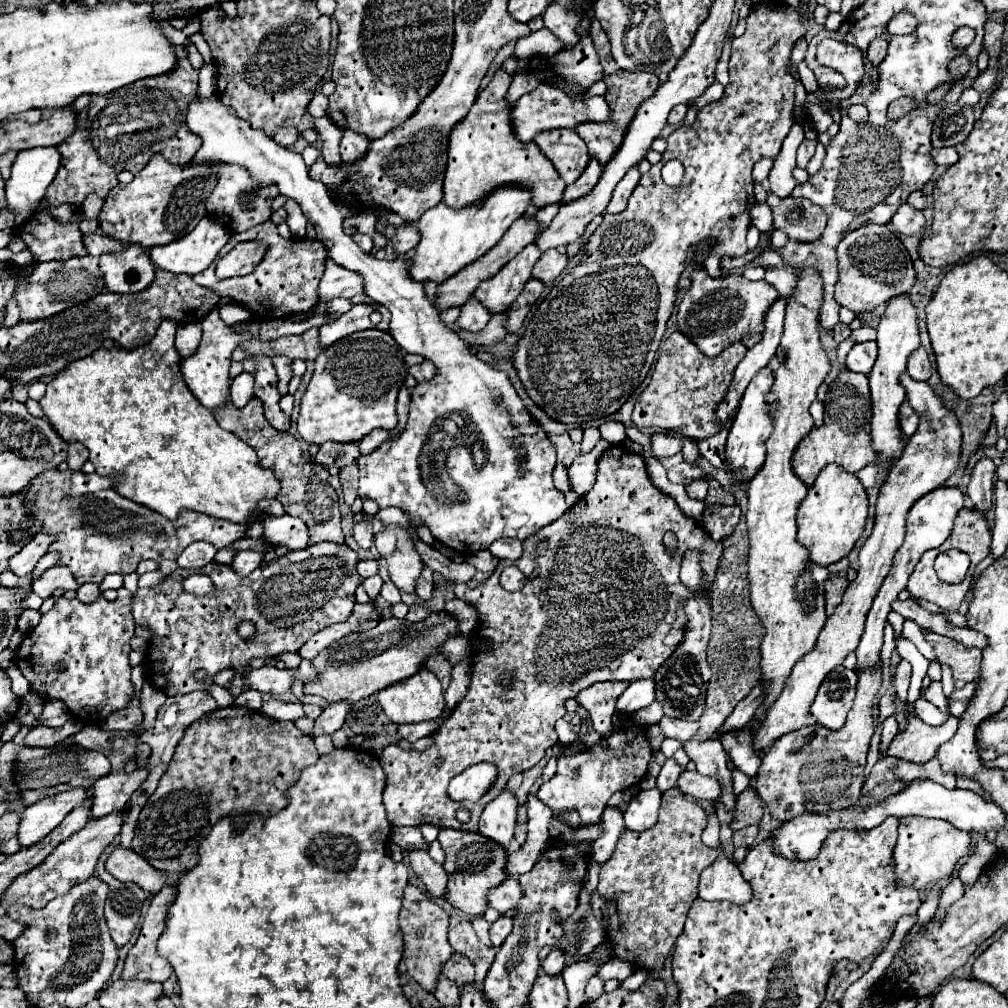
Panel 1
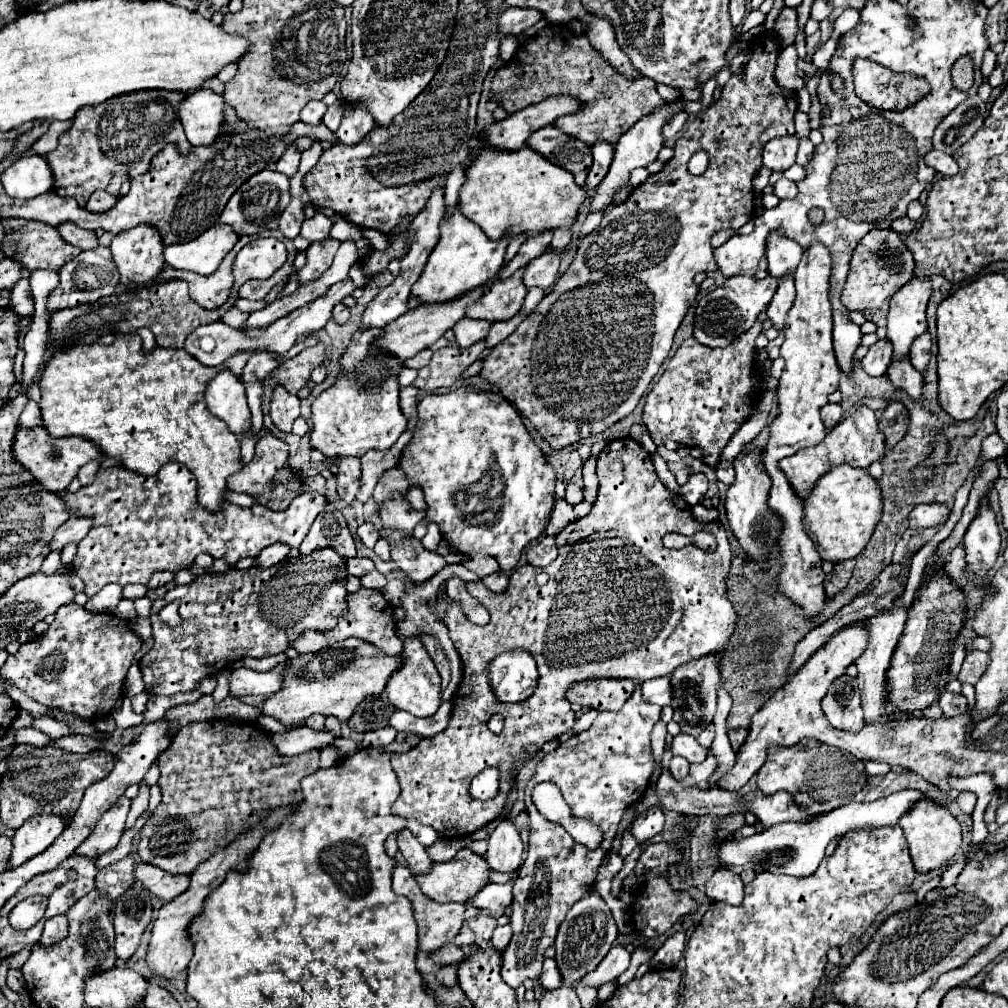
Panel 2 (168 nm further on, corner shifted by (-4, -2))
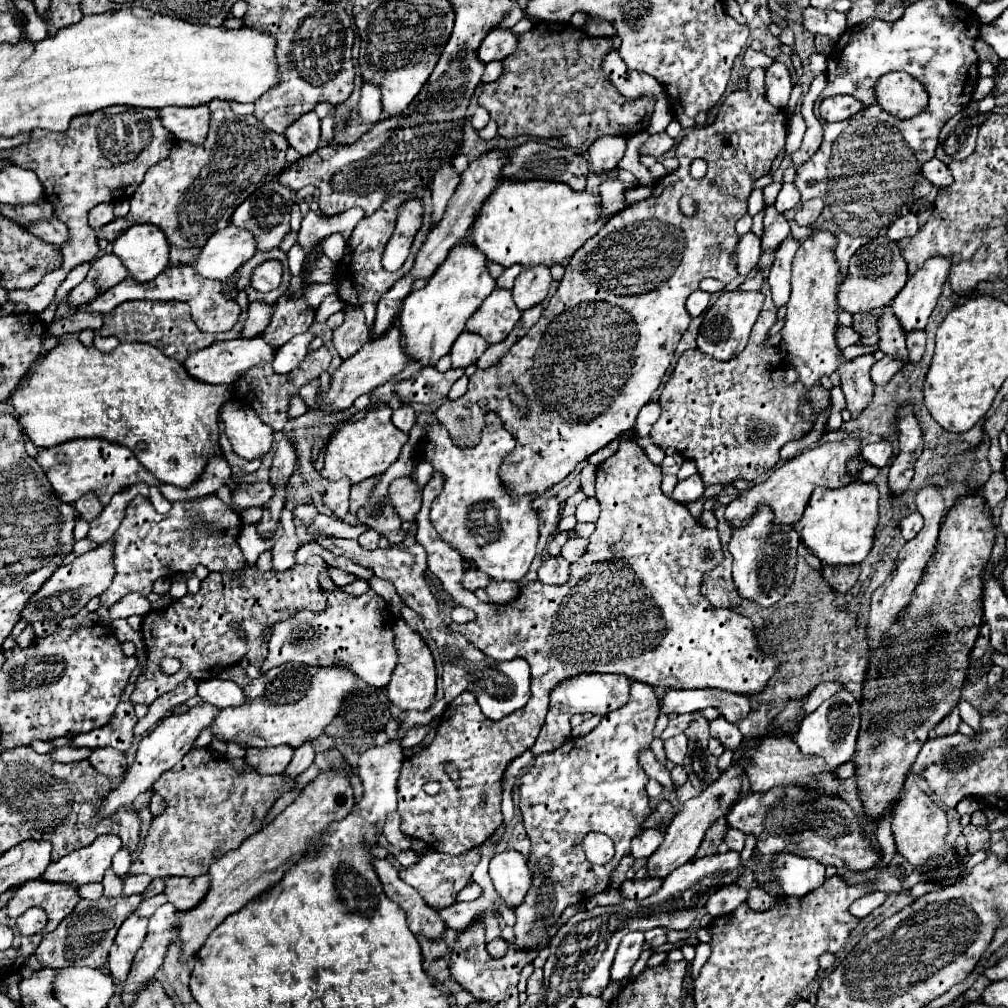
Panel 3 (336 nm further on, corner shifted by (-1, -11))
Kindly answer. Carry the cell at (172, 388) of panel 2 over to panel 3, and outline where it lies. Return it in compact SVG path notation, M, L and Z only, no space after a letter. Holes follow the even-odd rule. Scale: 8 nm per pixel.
M69 339L45 355L29 383L21 391L15 391L9 397L9 403L13 405L27 437L39 449L81 437L105 439L129 447L141 465L161 483L187 489L199 479L211 457L223 457L217 413L231 397L233 385L203 383L191 377L179 361L163 355L149 343L119 343L111 353L101 353L95 347L83 347L79 339Z

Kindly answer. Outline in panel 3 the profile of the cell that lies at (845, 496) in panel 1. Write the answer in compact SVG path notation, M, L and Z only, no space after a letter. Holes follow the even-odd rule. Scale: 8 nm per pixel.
M853 481L839 489L817 487L805 507L803 517L793 525L801 543L821 559L823 565L853 565L861 563L873 545L875 527L879 521L879 491L875 483Z

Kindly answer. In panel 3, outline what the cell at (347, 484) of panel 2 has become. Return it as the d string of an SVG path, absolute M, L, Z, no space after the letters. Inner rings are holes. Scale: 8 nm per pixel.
M347 477L327 485L325 505L331 507L339 519L343 519L349 511L349 491L351 491L351 481Z

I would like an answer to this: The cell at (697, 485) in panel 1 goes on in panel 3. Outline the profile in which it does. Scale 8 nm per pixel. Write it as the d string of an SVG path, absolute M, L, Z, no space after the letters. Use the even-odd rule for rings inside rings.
M693 475L693 477L677 483L677 487L673 491L673 499L677 503L685 503L687 505L687 503L693 503L693 501L701 499L703 497L703 491L705 491L705 485L703 485L701 477L699 475Z

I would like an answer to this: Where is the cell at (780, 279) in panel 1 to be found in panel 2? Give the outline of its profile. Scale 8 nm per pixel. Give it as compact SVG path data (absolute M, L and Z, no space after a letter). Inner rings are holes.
M770 232L766 240L766 258L770 274L778 278L792 274L802 258L802 252L804 248L794 240L786 238L782 232Z

